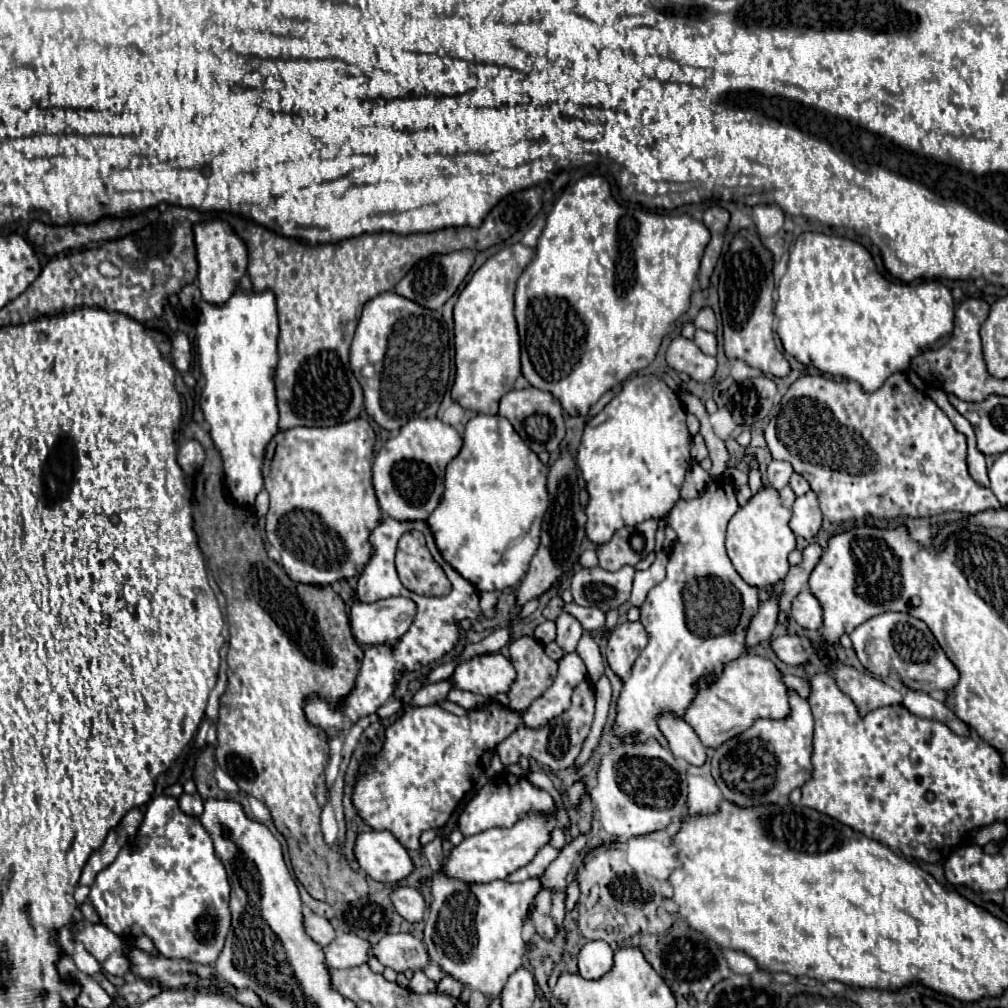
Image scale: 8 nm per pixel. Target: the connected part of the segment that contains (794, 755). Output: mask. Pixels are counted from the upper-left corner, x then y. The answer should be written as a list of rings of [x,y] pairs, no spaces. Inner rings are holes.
[[[790,693],[792,713],[782,721],[760,719],[754,725],[726,741],[714,751],[712,777],[720,787],[726,801],[738,807],[760,807],[778,803],[780,797],[788,797],[796,787],[802,787],[812,779],[812,739],[814,719],[806,699]]]

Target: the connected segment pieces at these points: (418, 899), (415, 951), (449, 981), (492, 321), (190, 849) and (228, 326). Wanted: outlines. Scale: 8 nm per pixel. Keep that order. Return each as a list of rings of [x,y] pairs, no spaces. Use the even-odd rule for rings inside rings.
[[[406,885],[392,891],[392,903],[394,903],[394,909],[410,923],[420,923],[428,911],[422,893]]]
[[[410,933],[384,937],[380,943],[374,945],[372,955],[378,957],[384,967],[390,967],[398,973],[404,973],[406,969],[420,971],[430,965],[430,955],[424,941],[416,939]]]
[[[444,977],[440,983],[438,983],[438,991],[442,993],[448,993],[452,997],[458,997],[462,993],[462,983],[456,981],[454,977]]]
[[[516,243],[504,247],[494,257],[490,257],[468,281],[454,305],[454,343],[456,343],[456,379],[452,387],[452,399],[468,411],[496,415],[498,401],[504,393],[514,389],[514,381],[521,375],[521,345],[518,337],[516,319],[514,319],[514,287],[524,271],[524,267],[534,257],[534,249]]]
[[[160,795],[160,797],[156,797],[156,799],[152,799],[152,801],[148,803],[146,813],[144,813],[144,821],[142,821],[140,833],[138,833],[138,849],[136,849],[136,851],[130,851],[130,847],[124,847],[124,849],[118,853],[116,861],[114,861],[108,869],[104,869],[104,871],[98,873],[94,885],[90,887],[90,897],[88,897],[88,899],[90,899],[92,905],[96,907],[96,911],[98,911],[100,919],[102,919],[102,923],[104,923],[110,931],[114,931],[116,935],[120,935],[120,937],[140,937],[140,935],[146,935],[146,937],[150,937],[150,939],[154,941],[154,945],[160,949],[160,953],[162,953],[166,959],[186,959],[186,961],[190,961],[190,963],[200,963],[200,965],[212,965],[212,963],[218,959],[218,955],[220,955],[222,949],[224,949],[224,941],[226,941],[226,935],[228,935],[230,923],[232,923],[230,905],[228,905],[228,901],[230,901],[228,873],[226,873],[222,861],[216,857],[216,851],[214,851],[214,845],[212,845],[212,837],[210,837],[210,833],[202,827],[202,823],[200,823],[196,817],[190,817],[190,815],[182,813],[180,807],[178,807],[178,799],[174,799],[174,797],[170,797],[170,795]]]
[[[236,291],[222,307],[208,305],[204,301],[198,303],[196,351],[202,375],[206,379],[206,385],[200,395],[200,407],[204,419],[210,425],[210,437],[222,455],[226,491],[242,507],[252,507],[256,495],[264,487],[262,479],[264,453],[270,439],[278,433],[278,407],[274,391],[274,373],[278,365],[276,343],[278,343],[278,317],[276,317],[276,301],[270,291],[262,293]]]

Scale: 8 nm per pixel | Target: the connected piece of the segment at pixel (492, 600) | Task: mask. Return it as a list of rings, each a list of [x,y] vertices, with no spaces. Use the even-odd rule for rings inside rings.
[[[480,593],[480,607],[486,617],[494,615],[494,605],[496,605],[496,595],[494,593]]]

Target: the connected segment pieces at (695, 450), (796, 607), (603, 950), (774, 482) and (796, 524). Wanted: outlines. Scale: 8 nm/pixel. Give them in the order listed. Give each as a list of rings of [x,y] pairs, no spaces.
[[[694,435],[694,439],[692,439],[692,457],[696,459],[696,463],[700,463],[702,459],[708,457],[708,449],[706,449],[706,445],[704,445],[704,441],[702,441],[700,435]]]
[[[804,589],[796,601],[792,601],[790,615],[798,621],[798,625],[806,629],[820,629],[822,627],[822,605],[812,595],[810,589]]]
[[[588,941],[584,947],[584,979],[604,977],[614,967],[614,951],[604,941]]]
[[[772,461],[766,469],[766,477],[768,477],[768,485],[776,491],[782,491],[792,475],[792,465],[788,461]]]
[[[808,491],[804,497],[796,497],[794,507],[792,507],[792,519],[790,519],[790,529],[798,535],[804,537],[808,543],[814,539],[822,525],[822,513],[816,501],[816,493]]]

